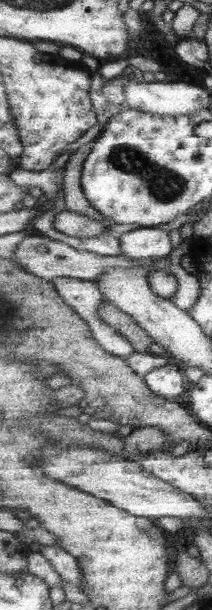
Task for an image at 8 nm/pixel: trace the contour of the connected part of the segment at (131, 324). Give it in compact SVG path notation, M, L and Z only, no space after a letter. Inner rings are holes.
M111 302L102 303L99 312L100 317L115 330L118 330L137 352L148 352L147 350L154 340L130 314Z

